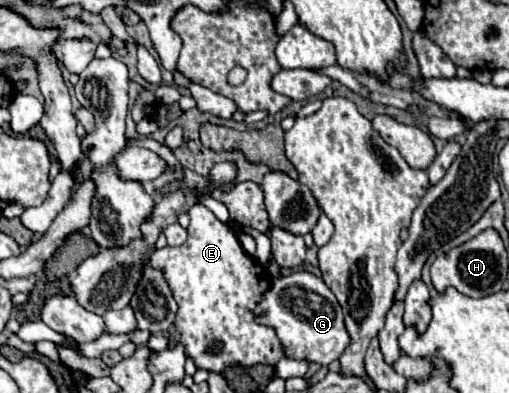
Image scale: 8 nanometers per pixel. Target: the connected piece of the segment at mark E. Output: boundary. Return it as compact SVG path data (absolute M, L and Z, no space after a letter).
M196 204L188 210L188 216L190 216L188 240L178 248L154 250L150 256L152 264L164 270L166 282L178 302L178 316L174 320L174 326L180 334L180 344L184 346L184 354L194 360L198 370L216 372L216 374L224 374L224 370L232 366L244 366L244 368L256 364L276 366L284 356L284 346L280 344L276 330L258 324L254 316L254 308L260 302L260 296L272 284L268 268L264 268L256 258L246 254L234 230L228 224L220 222L208 208Z

